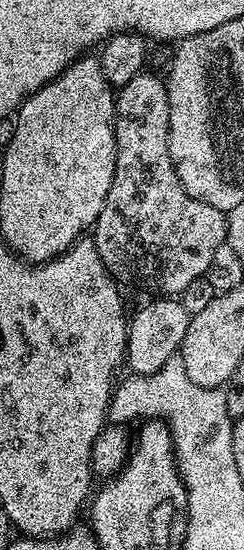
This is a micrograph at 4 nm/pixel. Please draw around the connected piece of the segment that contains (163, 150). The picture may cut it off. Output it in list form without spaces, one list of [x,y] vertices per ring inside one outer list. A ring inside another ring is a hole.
[[[149,73],[131,76],[116,91],[113,104],[113,131],[117,141],[115,176],[91,237],[107,272],[118,283],[130,282],[141,290],[150,290],[153,296],[181,296],[196,278],[203,277],[212,268],[217,253],[226,245],[228,220],[226,211],[195,200],[183,188],[169,151],[169,87],[162,75],[160,78]]]

